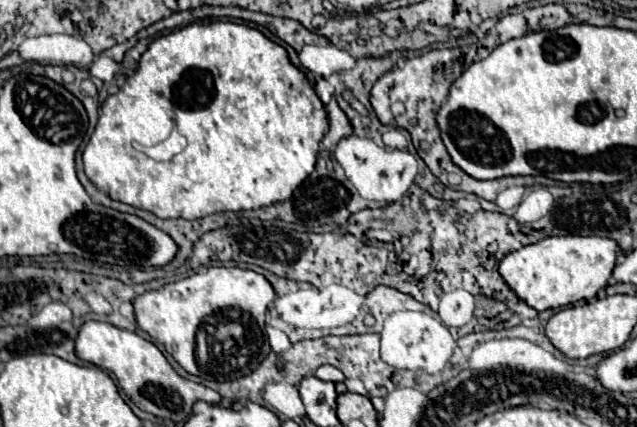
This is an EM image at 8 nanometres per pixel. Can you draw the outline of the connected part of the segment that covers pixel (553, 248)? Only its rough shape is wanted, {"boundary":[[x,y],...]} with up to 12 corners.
{"boundary":[[546,237],[498,263],[536,311],[594,297],[612,239]]}

